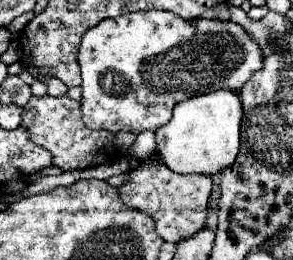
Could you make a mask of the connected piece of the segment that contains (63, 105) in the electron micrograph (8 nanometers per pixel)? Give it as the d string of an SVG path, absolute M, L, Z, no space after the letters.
M69 95L31 97L29 103L23 107L23 125L29 129L31 141L51 151L53 165L63 171L87 169L91 165L99 165L115 157L115 135L109 131L91 131L81 125L79 103L73 101Z

